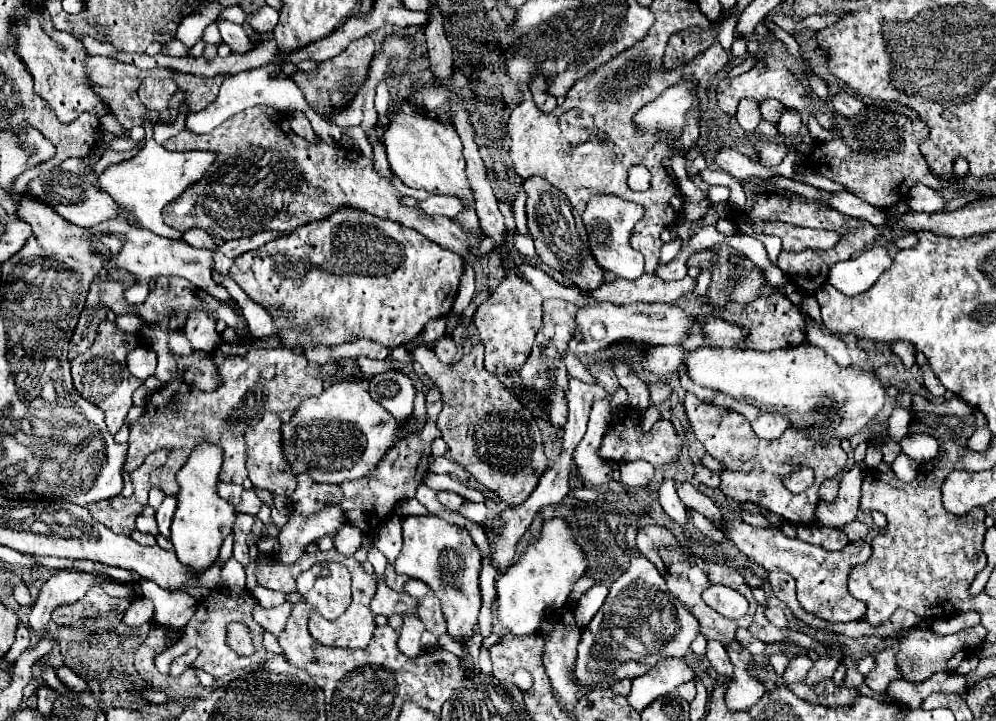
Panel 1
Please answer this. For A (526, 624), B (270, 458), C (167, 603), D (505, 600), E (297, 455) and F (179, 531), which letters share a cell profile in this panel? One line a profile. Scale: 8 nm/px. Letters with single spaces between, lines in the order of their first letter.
A D
B
C
E
F

